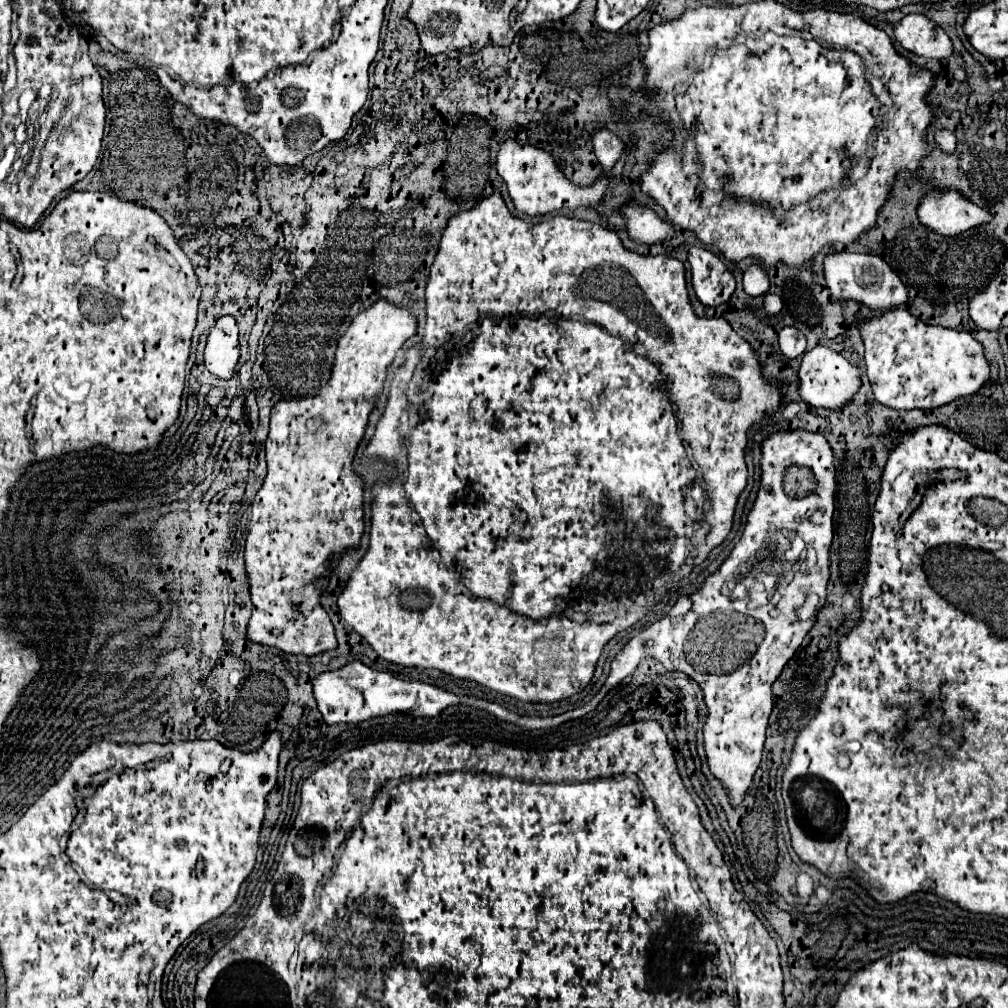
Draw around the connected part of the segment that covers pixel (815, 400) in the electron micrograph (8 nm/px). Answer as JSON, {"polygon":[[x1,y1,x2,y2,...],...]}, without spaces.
{"polygon":[[822,346,818,350,810,350,804,360,802,360,802,368,798,370,798,394,802,398,802,402,816,406,816,408,844,408,844,404,848,404,852,400,852,396,859,390,862,382,860,372,856,366,852,366,846,358,842,358,838,352]]}

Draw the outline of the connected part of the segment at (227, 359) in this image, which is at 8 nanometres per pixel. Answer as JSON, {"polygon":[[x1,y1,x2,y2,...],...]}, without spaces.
{"polygon":[[222,316,208,332,204,348,204,366,216,378,230,380,238,358,240,358,238,324,232,316]]}

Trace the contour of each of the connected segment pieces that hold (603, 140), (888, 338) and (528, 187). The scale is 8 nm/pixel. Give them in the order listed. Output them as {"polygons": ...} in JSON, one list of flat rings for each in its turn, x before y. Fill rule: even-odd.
{"polygons":[[[598,130,592,134,592,148,594,148,604,172,609,173,612,166,616,164,616,160,622,156,626,144,610,130]],[[902,306,872,318,856,316,854,326,860,330,864,342,866,376,872,384,874,398,888,408,940,408,954,398,976,394,988,382,990,366,984,358,982,344,970,332,924,324],[910,360,914,360,914,368]],[[508,138,506,142,500,144,498,158,496,158,496,170,502,176,502,180,506,182,516,210,524,212,526,216,544,216,544,214,560,210,560,208,579,206,597,211,608,186,607,177,597,180,593,186,589,187,582,188,574,185,556,166,550,152,546,152,544,148,534,146,534,144,520,144,514,138]]]}

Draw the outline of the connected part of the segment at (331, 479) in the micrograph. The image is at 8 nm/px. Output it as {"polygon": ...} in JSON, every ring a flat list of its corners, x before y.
{"polygon":[[378,298,370,308,366,308,364,312,354,316,350,326,348,326,348,330,346,330,346,334,340,336,338,348,336,348,336,356,334,356,334,362,332,362,332,370,330,370,330,380,318,390,318,394,314,394,310,398,304,398,304,400,280,400,280,402,274,404,272,414,270,414,270,432,268,432,268,438,266,438,268,472,266,472,262,488,258,490,258,494,256,494,256,498,252,502,252,518,250,518,250,524,248,524,248,538,246,538,246,548,244,548,246,578,248,578,248,586,250,586,250,598,252,598,252,618,248,622,248,634,246,634,248,640,252,640,256,644,264,644,264,646,274,646,274,648,278,648,278,650,282,650,286,654,306,654,306,656,314,656,314,654,320,654,320,652,326,652,326,650,334,650,338,646,336,634,334,634,334,626,330,622,328,612,320,604,320,596,326,590,324,578,326,578,328,564,334,558,340,560,340,556,344,552,348,552,352,548,358,548,360,546,360,538,364,534,364,520,362,520,362,516,364,516,362,514,364,480,362,480,360,474,356,474,356,470,352,468,352,462,354,462,358,444,360,444,360,440,364,436,364,428,368,424,368,416,374,410,376,400,378,400,378,396,382,392,382,386,384,386,384,380,386,380,386,370,392,364,396,352,402,348,402,344,416,334,416,324,418,324,416,316,410,312,410,308,400,308,400,306,392,304,386,298]]}

